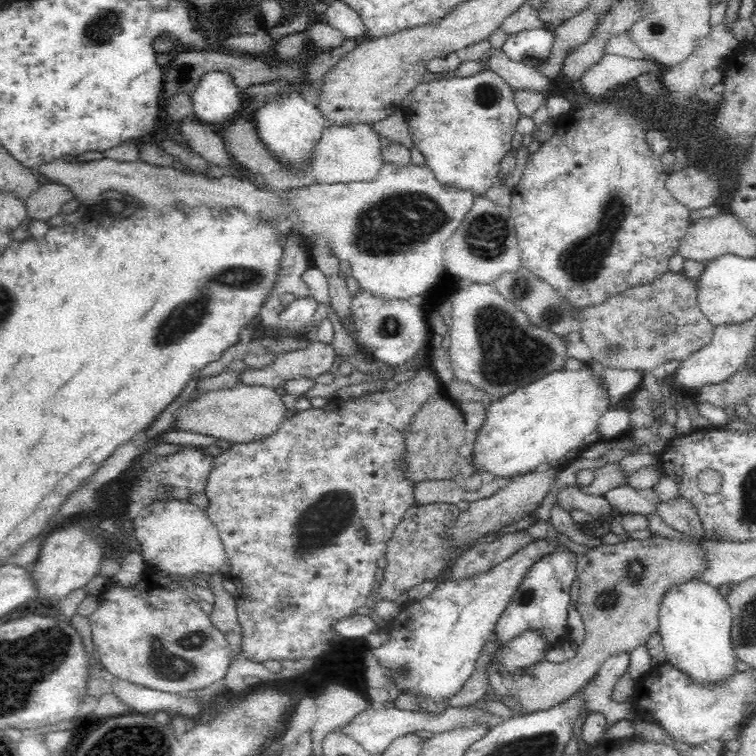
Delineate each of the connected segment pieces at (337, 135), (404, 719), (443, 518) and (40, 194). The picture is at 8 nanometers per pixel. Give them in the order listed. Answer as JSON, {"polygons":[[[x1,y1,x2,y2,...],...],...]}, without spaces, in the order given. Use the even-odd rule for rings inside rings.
{"polygons":[[[245,109,224,120,215,130,233,164,261,176,266,188,274,193,282,194,290,190,302,192,322,183,372,180,377,176,383,162,380,157,381,137,368,123,354,120,350,120,350,123,338,123,337,120,327,118,319,140,316,140,311,152,300,161,290,161,282,157,276,160,262,142,252,113]],[[450,706,446,712,443,712,443,715,437,719,424,719,422,715,418,715,414,713,414,711,400,710,396,709,396,707,380,710,368,708,362,710,362,712,358,712,354,718,350,719,350,722,336,726,336,728,330,730,326,736,336,733,336,735,350,738,354,743,362,746,370,755,376,753,383,754,392,742,398,740,397,738,403,737,404,735,410,735,417,730,427,730,432,733,446,732,446,730,450,730,450,728,458,726,458,724,466,724,466,722,467,724,470,724,472,720,478,720,478,718,482,718,482,716,494,721,494,714,484,711,479,712,478,710,473,709,453,708,452,706]],[[428,502,428,504,415,503,404,512,392,536,386,540,384,554,387,562,383,568,384,577,376,594,368,600,368,606,378,604,378,601,394,601,410,587,439,576,440,572,457,558,459,553,454,549,442,551,440,534,459,510,456,502]],[[52,181,40,184,26,199,27,224,43,224,46,216,61,217,62,205,73,196,72,189,66,184]]]}

